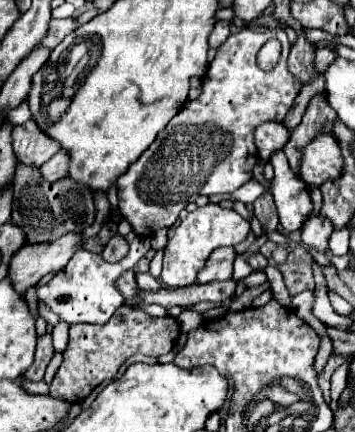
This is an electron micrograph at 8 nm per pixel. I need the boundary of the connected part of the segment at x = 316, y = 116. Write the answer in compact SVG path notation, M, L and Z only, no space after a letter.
M320 91L310 99L302 123L294 129L290 141L284 145L284 153L294 173L298 173L298 153L302 153L302 145L312 141L324 125L330 125L330 121L334 121L334 109L330 109L326 101L326 91Z

